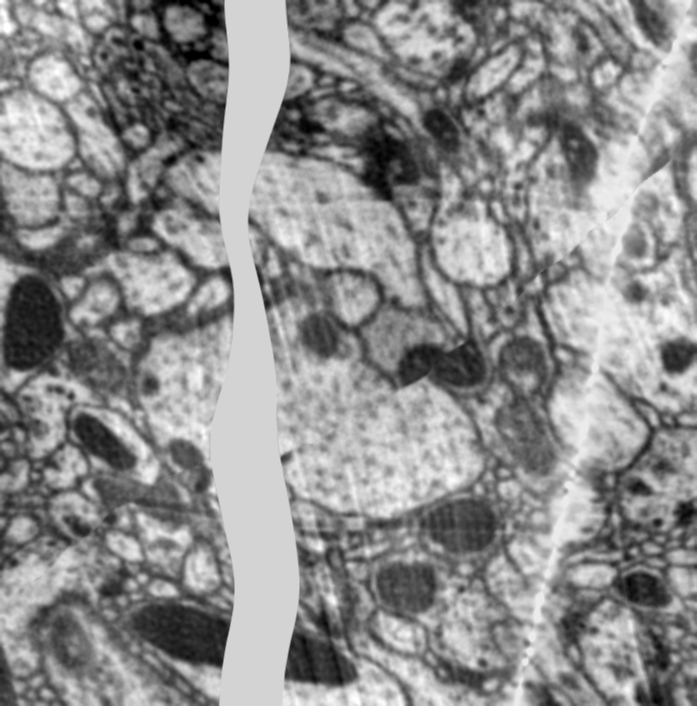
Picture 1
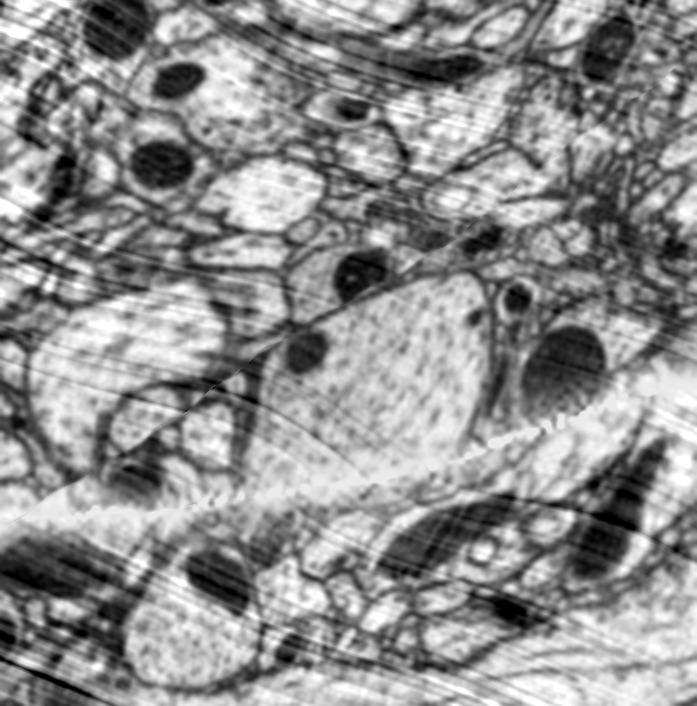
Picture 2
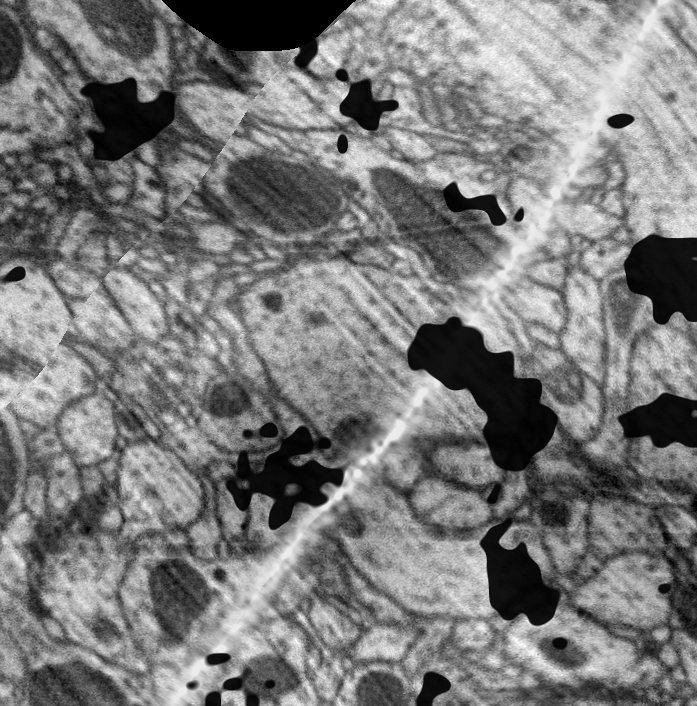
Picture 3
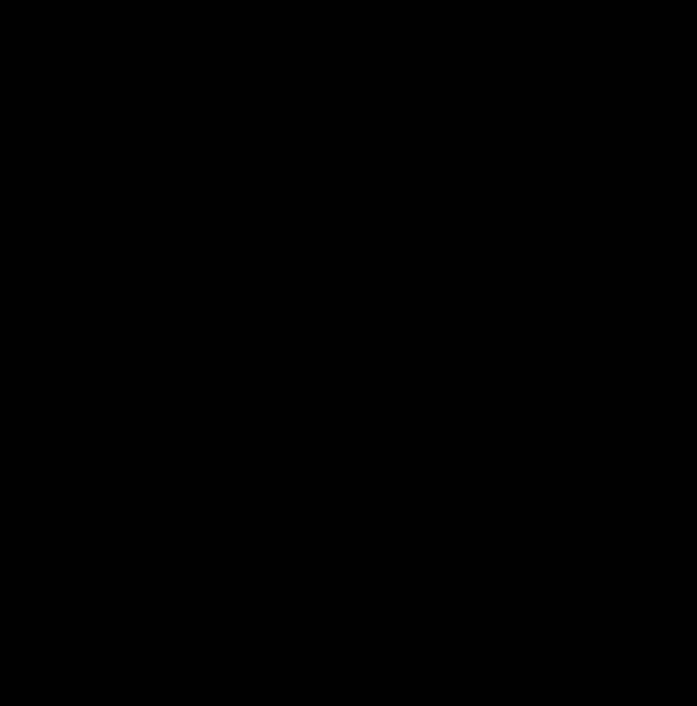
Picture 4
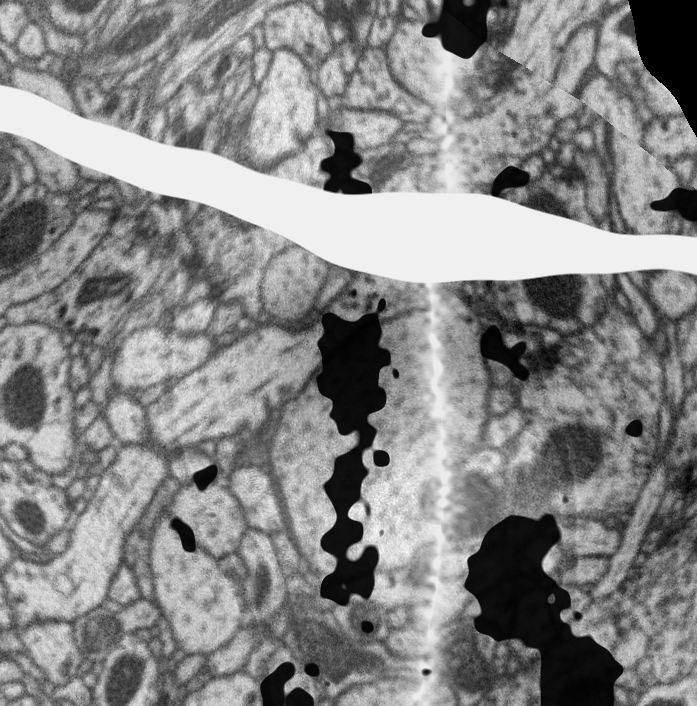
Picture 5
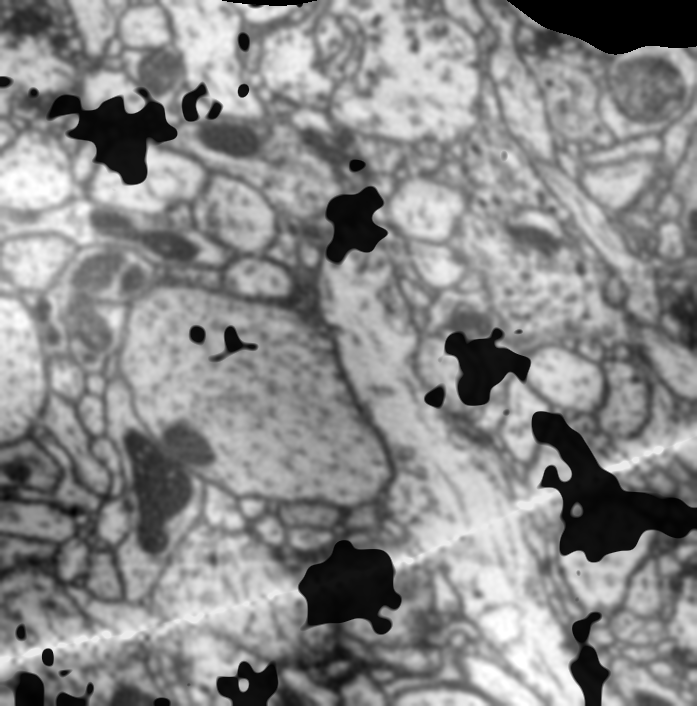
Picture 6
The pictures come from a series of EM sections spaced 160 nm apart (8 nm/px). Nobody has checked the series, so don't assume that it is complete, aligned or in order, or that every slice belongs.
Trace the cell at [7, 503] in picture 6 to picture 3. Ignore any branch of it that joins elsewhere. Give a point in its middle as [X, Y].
[581, 218]

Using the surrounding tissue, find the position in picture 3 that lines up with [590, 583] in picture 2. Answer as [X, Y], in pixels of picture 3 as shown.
[468, 109]

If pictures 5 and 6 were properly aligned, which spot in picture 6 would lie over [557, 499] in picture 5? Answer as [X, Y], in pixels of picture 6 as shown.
[167, 550]

